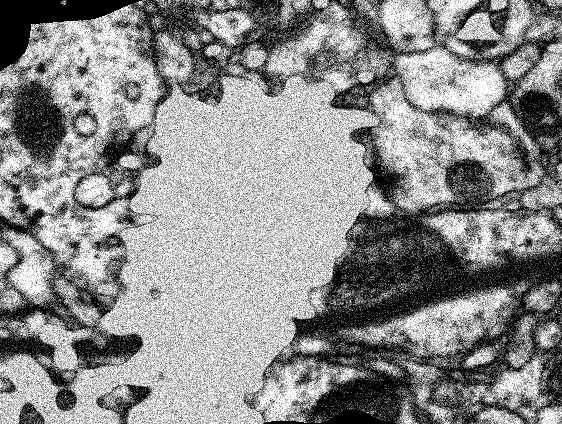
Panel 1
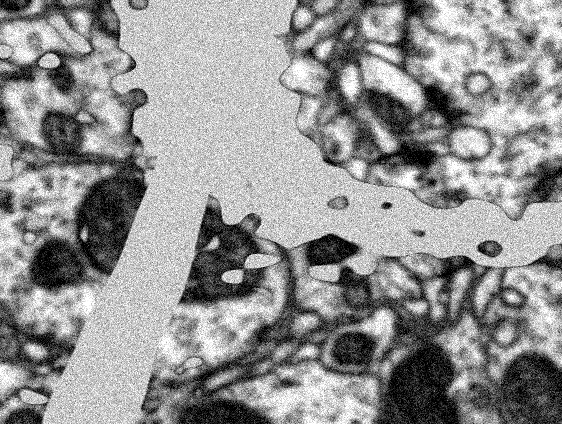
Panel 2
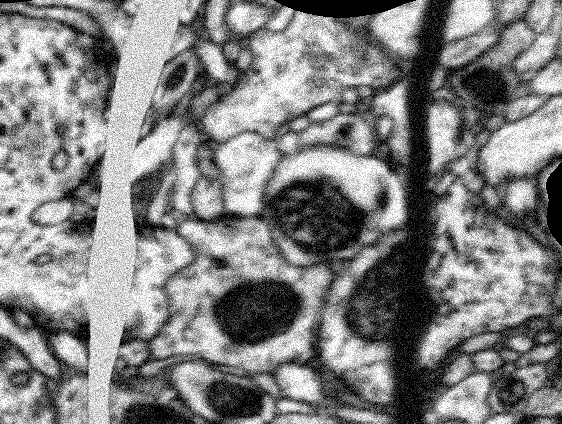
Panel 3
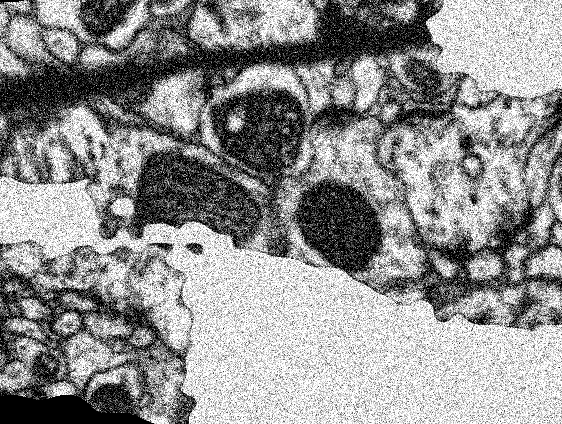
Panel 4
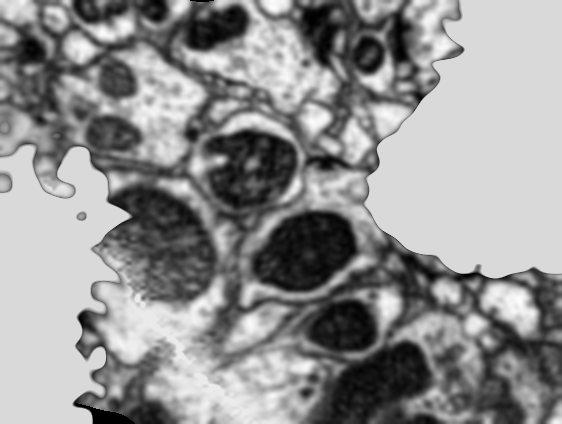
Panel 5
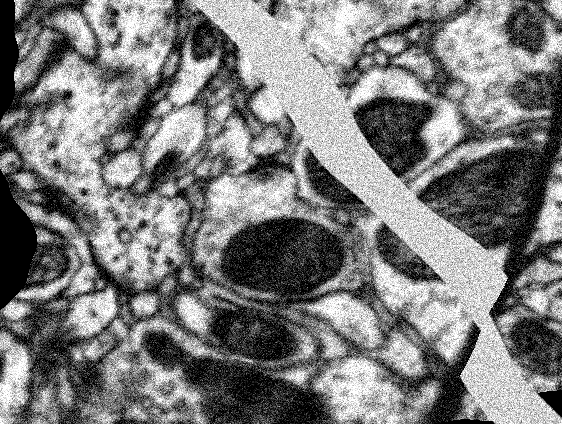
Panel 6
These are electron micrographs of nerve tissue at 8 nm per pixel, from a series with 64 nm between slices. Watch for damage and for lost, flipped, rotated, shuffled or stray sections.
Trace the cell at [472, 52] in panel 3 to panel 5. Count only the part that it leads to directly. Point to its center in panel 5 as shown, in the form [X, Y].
[54, 19]

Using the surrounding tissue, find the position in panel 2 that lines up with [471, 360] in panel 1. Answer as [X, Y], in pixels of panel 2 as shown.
[47, 354]

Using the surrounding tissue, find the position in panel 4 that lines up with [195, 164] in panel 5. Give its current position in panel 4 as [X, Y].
[211, 133]

